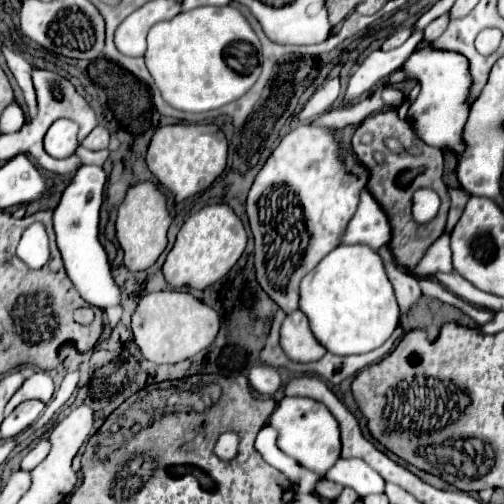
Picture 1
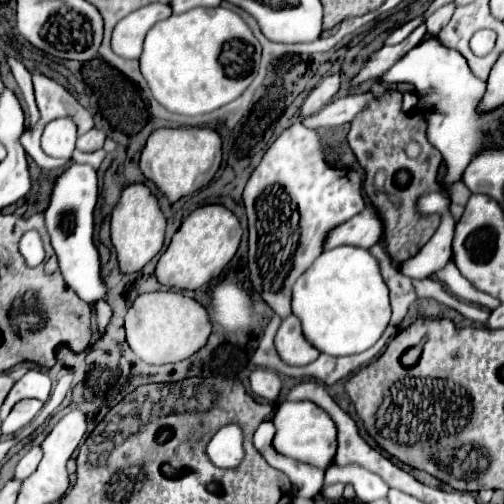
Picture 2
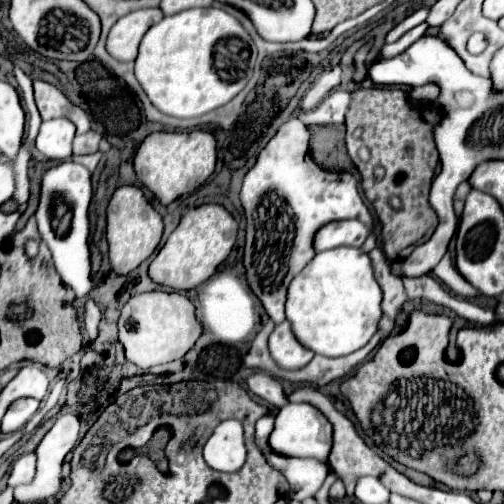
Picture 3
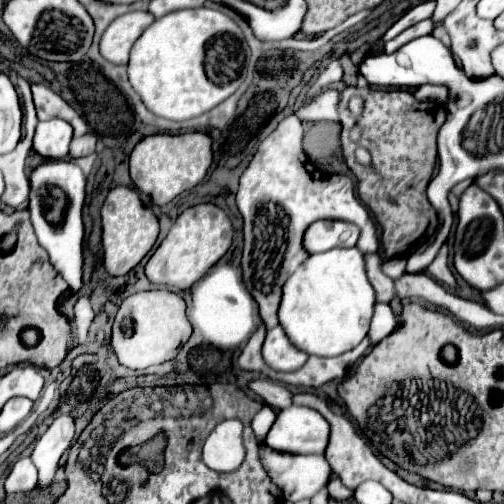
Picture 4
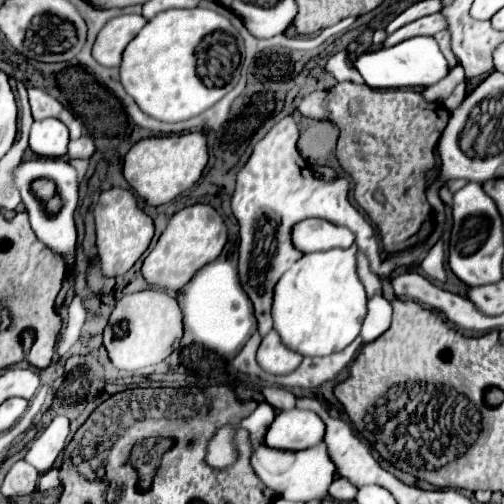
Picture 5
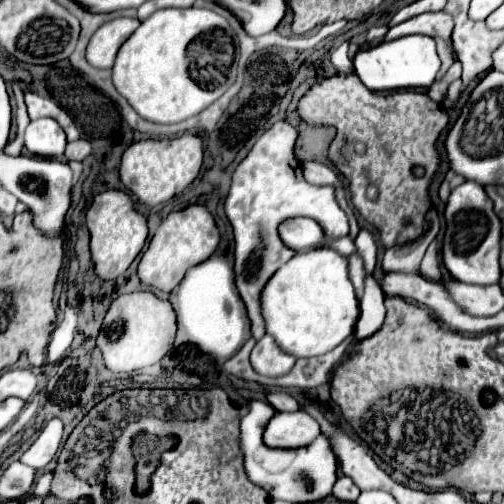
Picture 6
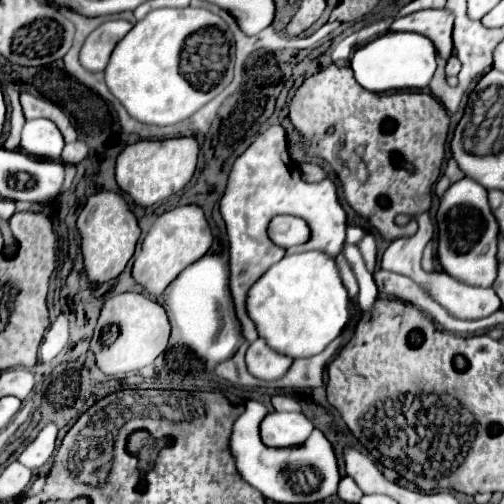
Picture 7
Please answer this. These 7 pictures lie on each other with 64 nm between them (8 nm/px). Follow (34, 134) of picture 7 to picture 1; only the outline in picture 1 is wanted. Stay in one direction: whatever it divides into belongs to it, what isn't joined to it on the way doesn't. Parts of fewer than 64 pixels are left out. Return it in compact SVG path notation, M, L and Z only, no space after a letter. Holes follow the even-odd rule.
M60 118L48 128L44 136L44 150L52 158L68 158L78 148L76 134L78 134L78 126L72 120Z

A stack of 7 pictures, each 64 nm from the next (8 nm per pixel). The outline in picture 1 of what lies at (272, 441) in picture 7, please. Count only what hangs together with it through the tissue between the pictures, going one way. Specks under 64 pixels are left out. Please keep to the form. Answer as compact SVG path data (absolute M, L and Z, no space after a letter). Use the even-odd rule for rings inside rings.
M284 396L270 416L270 426L278 430L276 444L280 450L320 476L324 476L326 470L330 470L340 458L340 430L336 428L336 418L316 400Z

